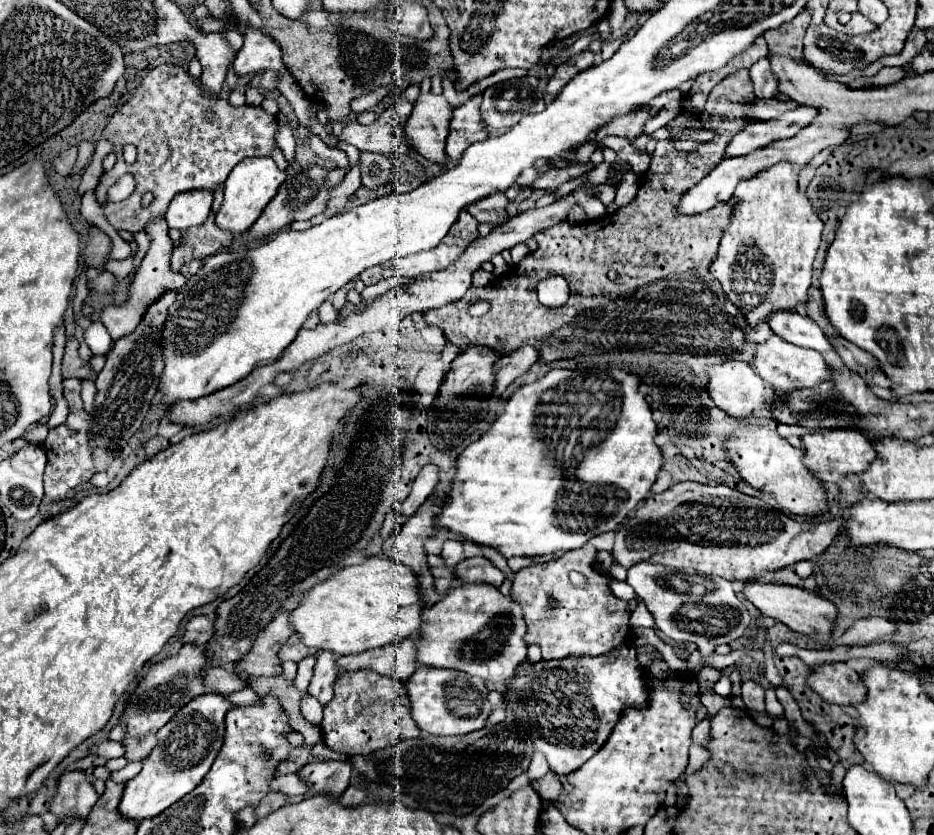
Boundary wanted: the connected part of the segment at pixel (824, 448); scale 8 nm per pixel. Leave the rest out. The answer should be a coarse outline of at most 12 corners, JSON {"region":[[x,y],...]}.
{"region":[[858,430],[802,436],[806,468],[860,474],[874,448]]}

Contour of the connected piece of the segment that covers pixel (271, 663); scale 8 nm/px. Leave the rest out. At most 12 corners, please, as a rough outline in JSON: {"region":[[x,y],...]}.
{"region":[[288,612],[256,636],[236,664],[250,676],[278,676],[280,646],[290,638]]}

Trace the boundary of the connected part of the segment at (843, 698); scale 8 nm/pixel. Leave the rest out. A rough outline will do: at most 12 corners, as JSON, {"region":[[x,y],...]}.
{"region":[[822,664],[806,684],[830,704],[856,706],[866,686],[848,664]]}

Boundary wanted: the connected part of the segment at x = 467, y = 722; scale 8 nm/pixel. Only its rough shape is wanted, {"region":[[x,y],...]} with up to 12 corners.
{"region":[[416,668],[406,696],[434,736],[480,730],[492,712],[486,682]]}

